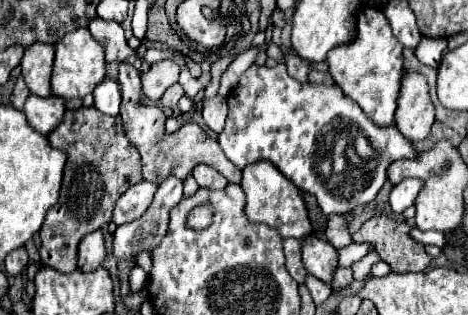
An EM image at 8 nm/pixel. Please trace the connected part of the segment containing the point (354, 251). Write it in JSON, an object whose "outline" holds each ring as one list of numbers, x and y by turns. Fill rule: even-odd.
{"outline":[[353,242,347,248,341,248,341,266,353,266,353,262,365,258,373,248,375,246,373,244,367,244,367,242,363,242,363,244]]}

